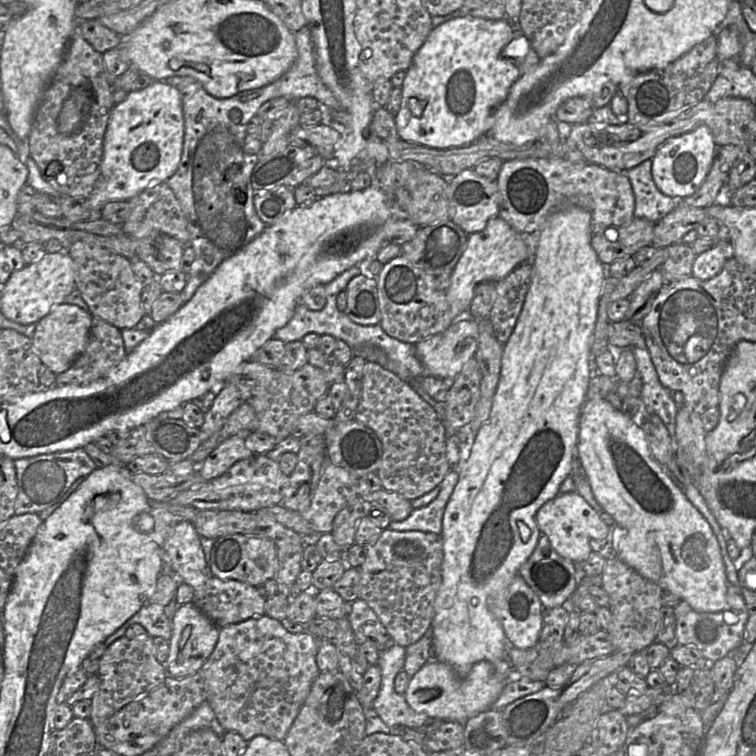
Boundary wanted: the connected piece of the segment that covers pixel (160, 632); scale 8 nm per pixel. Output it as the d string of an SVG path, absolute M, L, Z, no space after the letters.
M146 604L110 635L103 644L108 647L119 638L124 637L126 630L133 624L144 627L147 634L153 638L160 637L168 641L172 635L171 620L166 614L165 608L156 604Z

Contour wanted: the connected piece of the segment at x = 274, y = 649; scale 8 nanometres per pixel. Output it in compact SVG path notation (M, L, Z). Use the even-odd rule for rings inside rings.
M265 614L259 617L247 619L237 624L231 624L220 628L217 644L212 654L198 673L201 675L204 682L207 701L215 712L217 719L223 728L227 732L236 732L240 734L247 742L257 735L263 735L273 740L284 741L311 691L311 686L314 680L320 674L316 663L319 643L320 640L311 635L309 632L305 631L301 634L292 634L284 628L281 622L272 619Z

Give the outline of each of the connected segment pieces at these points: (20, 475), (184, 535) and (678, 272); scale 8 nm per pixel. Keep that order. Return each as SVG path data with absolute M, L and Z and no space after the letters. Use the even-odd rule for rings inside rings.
M83 448L20 458L14 460L14 464L18 485L15 515L39 514L46 510L58 502L77 479L87 477L97 468L97 465Z
M188 521L175 524L164 545L165 560L176 577L194 590L212 576L201 547L201 537Z
M674 243L667 248L667 259L657 268L661 270L663 284L671 284L692 275L692 265L696 255L691 245Z

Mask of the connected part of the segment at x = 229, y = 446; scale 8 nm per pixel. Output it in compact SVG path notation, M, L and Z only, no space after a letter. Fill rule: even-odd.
M234 435L219 444L198 465L197 471L205 481L222 476L233 464L253 456L245 445L244 435Z

